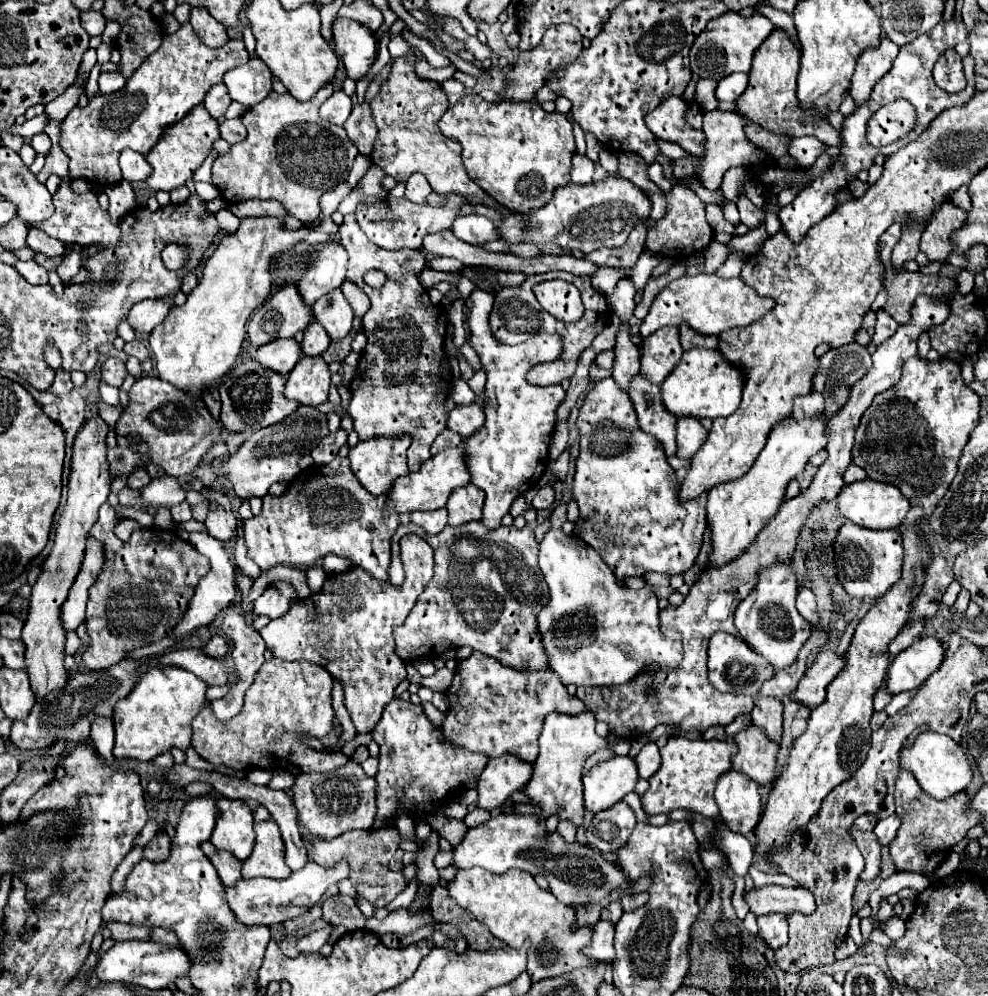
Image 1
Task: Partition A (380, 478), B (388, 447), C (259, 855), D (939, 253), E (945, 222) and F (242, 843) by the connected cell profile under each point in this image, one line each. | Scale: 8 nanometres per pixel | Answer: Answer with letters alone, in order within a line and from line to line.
A B
C
D E
F

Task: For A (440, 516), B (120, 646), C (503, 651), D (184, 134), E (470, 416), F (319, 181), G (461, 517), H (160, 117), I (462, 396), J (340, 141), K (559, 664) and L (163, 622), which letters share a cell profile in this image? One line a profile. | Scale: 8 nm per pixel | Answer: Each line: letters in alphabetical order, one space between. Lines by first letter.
A
B L
C
D
E
F J
G
H
I
K

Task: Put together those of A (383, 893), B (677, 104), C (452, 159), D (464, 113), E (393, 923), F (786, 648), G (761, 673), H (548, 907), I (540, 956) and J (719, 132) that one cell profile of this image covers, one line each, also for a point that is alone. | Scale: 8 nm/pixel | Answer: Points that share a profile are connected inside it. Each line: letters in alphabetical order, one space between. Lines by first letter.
A
B
C
D
E
F
G
H I
J

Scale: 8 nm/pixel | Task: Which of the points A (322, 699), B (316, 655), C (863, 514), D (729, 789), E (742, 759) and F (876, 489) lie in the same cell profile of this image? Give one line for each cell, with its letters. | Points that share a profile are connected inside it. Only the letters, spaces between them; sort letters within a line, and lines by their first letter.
A
B
C F
D
E

